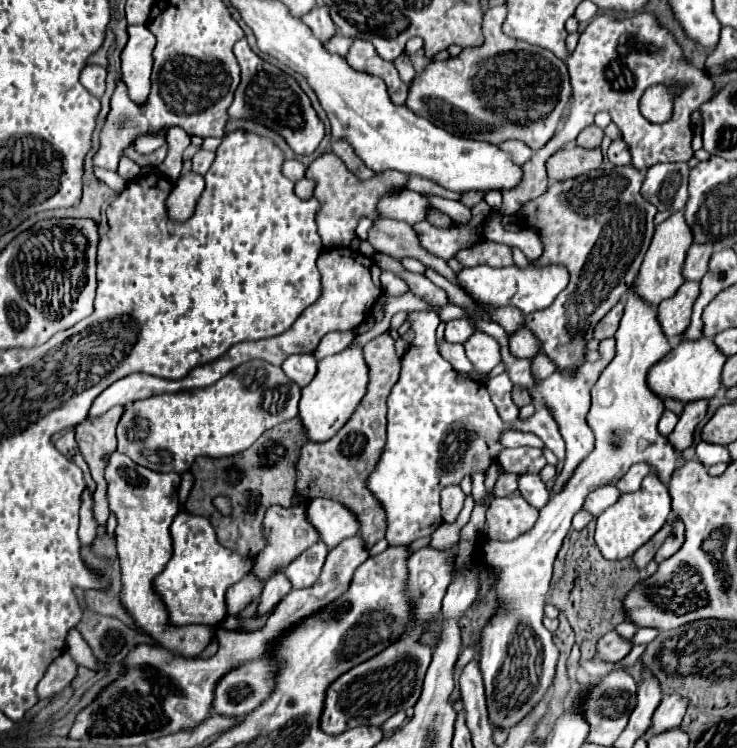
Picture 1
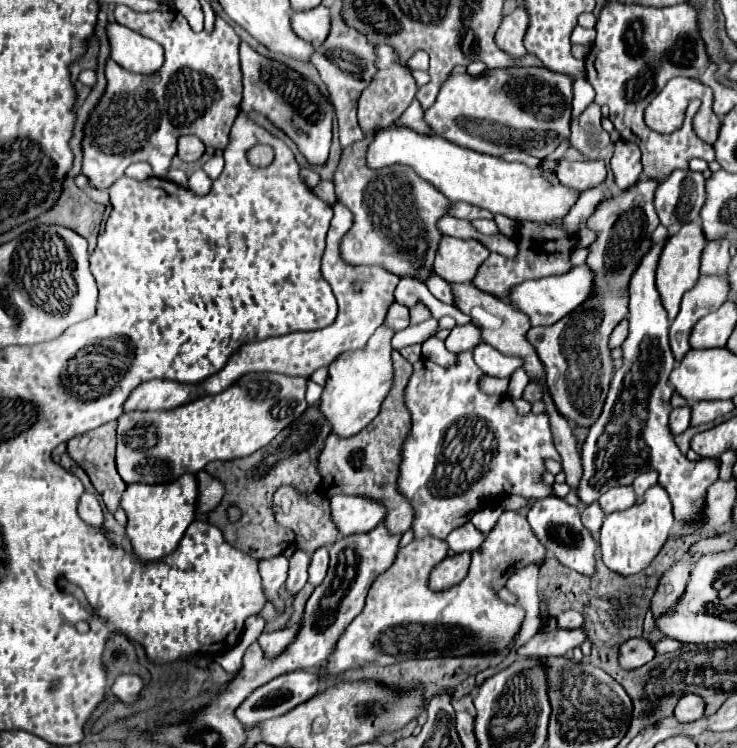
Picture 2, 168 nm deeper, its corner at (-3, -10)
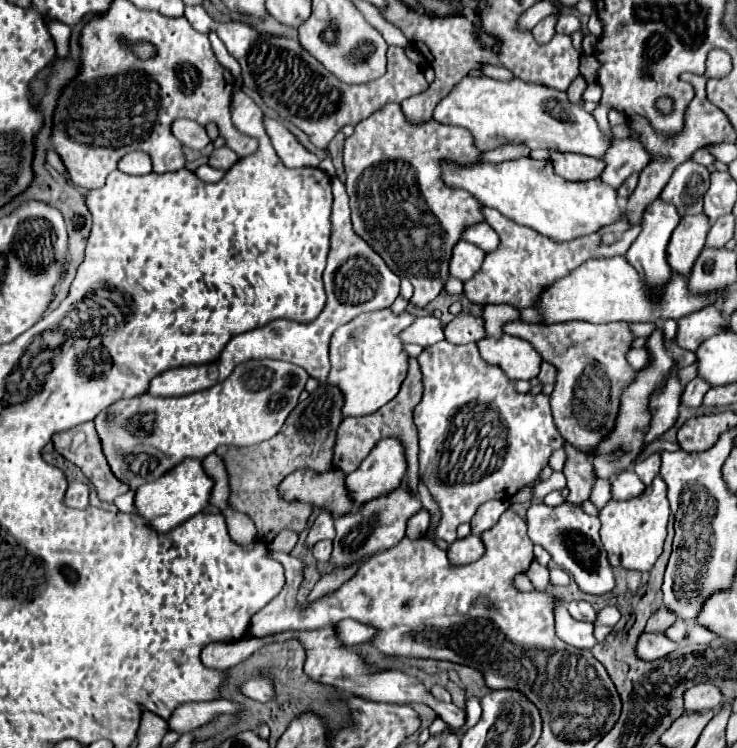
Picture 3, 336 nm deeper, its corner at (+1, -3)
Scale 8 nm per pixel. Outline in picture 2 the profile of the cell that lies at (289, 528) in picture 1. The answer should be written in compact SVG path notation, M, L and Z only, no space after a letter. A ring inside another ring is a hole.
M281 486L273 496L273 512L275 512L275 520L281 526L291 528L295 532L295 550L305 550L313 554L321 546L333 546L335 540L339 538L339 532L329 516L329 500L319 492L301 498L293 488Z

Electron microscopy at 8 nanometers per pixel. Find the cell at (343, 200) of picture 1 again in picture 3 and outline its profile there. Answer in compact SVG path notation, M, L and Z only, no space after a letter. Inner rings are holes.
M387 103L385 107L381 107L377 113L369 115L365 121L359 121L357 127L355 127L355 133L351 137L345 139L345 151L343 151L343 165L345 165L345 173L347 173L347 193L349 193L349 199L351 199L351 219L353 219L353 229L363 235L363 239L373 245L373 251L379 253L383 257L383 261L387 261L389 269L393 269L393 273L397 273L399 277L405 277L411 281L411 285L415 287L415 293L411 297L411 303L415 303L417 307L425 307L429 301L433 301L443 289L445 289L445 281L449 279L449 255L453 253L453 245L457 245L457 241L461 241L461 233L465 229L469 229L469 225L477 225L481 221L485 221L481 209L483 205L471 197L471 193L463 191L463 189L455 189L455 187L447 187L445 181L443 181L443 173L441 173L441 163L447 161L447 163L453 163L453 165L475 165L475 163L481 163L481 151L473 145L473 135L463 129L463 127L453 127L453 125L443 125L443 123L437 123L437 121L427 121L423 125L409 125L403 111L399 109L397 103ZM409 233L419 233L419 245L413 247L411 245L411 239L409 239Z

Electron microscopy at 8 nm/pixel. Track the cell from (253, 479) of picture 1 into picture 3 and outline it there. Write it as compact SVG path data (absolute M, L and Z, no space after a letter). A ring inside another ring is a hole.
M323 383L291 411L277 437L263 441L261 445L249 445L249 447L223 445L215 451L225 461L229 471L229 479L231 479L229 503L237 511L247 513L255 521L257 541L269 545L275 539L275 535L285 527L293 529L295 533L307 529L309 517L313 513L313 505L301 501L285 501L279 493L279 483L283 481L283 477L287 477L297 469L313 467L315 471L323 473L333 467L331 461L333 461L337 425L341 425L343 421L341 405L343 405L341 391L335 385Z

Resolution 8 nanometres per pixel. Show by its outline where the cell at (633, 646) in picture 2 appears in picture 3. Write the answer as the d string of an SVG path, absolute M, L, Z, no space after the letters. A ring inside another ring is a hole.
M643 633L639 643L637 643L637 657L645 659L645 661L661 659L661 657L673 653L673 651L675 651L675 643L665 635Z

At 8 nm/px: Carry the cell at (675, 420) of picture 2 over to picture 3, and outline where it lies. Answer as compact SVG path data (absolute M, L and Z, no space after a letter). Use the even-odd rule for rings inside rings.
M695 377L687 387L685 387L685 393L683 393L683 405L689 405L689 407L699 407L705 393L711 389L711 385L707 381L701 381L701 377Z

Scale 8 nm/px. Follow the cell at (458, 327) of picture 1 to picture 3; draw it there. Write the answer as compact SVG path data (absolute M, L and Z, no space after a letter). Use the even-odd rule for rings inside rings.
M457 315L447 327L445 327L445 339L449 343L471 343L481 341L485 337L483 317L475 315Z

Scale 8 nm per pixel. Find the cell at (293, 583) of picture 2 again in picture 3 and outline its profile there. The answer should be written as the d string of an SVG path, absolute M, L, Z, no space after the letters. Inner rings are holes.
M321 511L319 517L315 519L309 537L307 537L307 545L315 545L321 539L333 539L335 537L335 529L333 529L333 521L335 515L331 515L329 511Z

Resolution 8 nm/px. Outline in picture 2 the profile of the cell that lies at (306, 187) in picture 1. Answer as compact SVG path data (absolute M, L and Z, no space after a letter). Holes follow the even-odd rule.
M321 180L315 188L313 188L313 192L323 200L323 202L327 202L327 204L335 204L335 192L333 192L333 182L329 182L329 180Z

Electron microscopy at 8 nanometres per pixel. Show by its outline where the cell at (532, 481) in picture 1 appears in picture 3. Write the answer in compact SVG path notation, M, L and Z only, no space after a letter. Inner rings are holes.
M533 503L527 511L527 527L533 543L545 547L553 561L569 571L583 593L605 595L615 587L613 569L599 539L599 519L583 513L579 507L563 503L561 507L547 507Z

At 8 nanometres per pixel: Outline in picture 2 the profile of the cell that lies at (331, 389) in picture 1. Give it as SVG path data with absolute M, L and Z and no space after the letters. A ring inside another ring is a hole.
M379 326L365 344L365 348L345 352L329 366L329 378L319 400L319 410L329 420L333 434L341 438L349 438L361 432L377 416L379 406L387 396L393 378L393 366L391 366L393 334L395 332L391 328Z

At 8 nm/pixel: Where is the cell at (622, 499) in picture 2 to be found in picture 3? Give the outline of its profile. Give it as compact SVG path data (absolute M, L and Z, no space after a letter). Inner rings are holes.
M625 471L619 473L617 479L613 481L613 499L633 499L641 495L645 489L643 481L635 475L635 471Z

